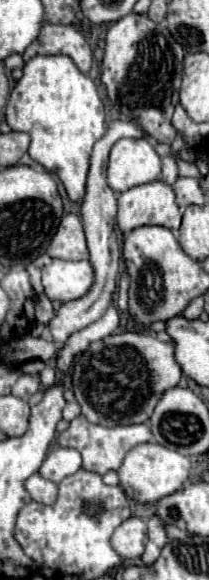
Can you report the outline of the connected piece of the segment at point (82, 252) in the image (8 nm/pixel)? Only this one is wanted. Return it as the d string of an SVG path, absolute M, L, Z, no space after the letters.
M69 213L63 217L47 253L49 257L55 257L55 259L69 259L69 261L89 259L87 245L85 245L85 233L83 233L79 215Z

